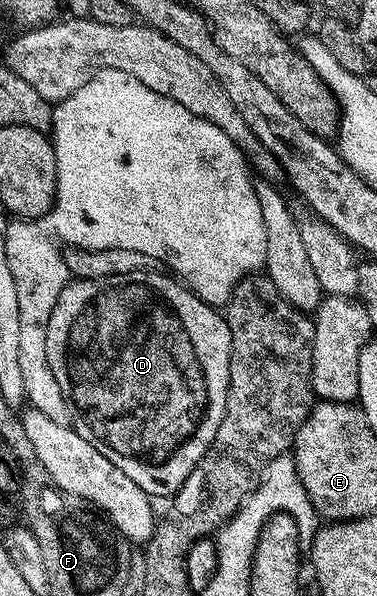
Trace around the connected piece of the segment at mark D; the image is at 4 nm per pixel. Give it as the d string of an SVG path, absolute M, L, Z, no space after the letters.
M139 271L138 273L122 273L114 277L98 277L97 279L73 278L62 289L54 309L50 313L50 321L46 325L46 361L50 361L50 369L54 373L54 381L64 390L66 405L70 409L71 427L78 433L78 437L86 437L98 453L102 453L138 489L142 489L150 497L165 495L171 497L176 494L178 488L184 484L186 477L202 461L206 449L214 441L214 433L218 433L218 425L222 425L224 406L228 396L228 378L230 377L230 349L232 338L228 328L228 320L217 308L211 307L206 301L202 301L196 292L191 291L179 278L158 271Z

